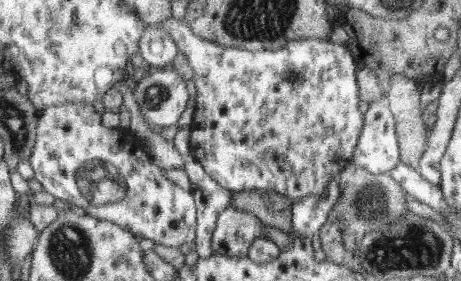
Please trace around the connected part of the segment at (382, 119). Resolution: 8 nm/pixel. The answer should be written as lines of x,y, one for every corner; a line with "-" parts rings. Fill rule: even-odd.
376,101
366,113
366,129
360,136
354,163
366,169
392,169
400,163
400,145
396,137
394,115
388,103

